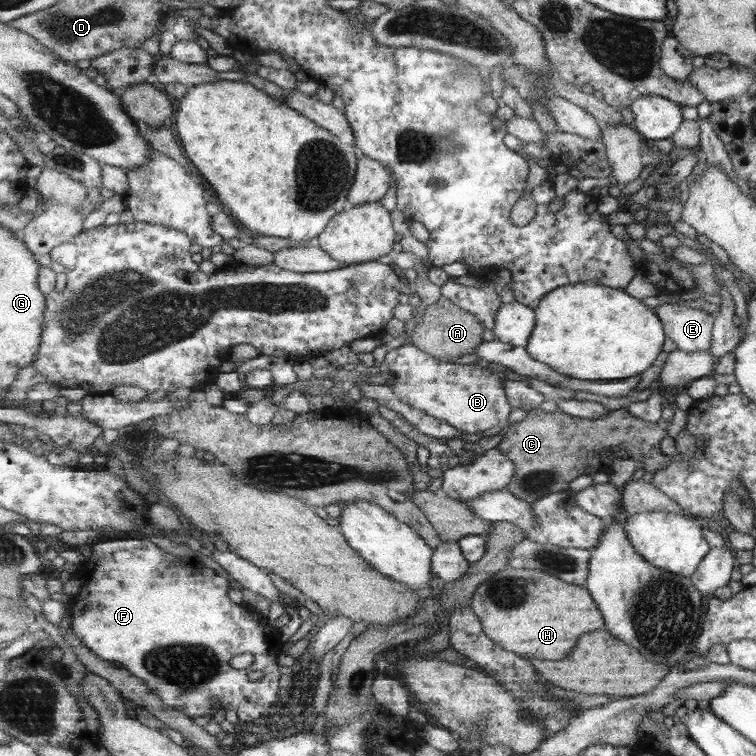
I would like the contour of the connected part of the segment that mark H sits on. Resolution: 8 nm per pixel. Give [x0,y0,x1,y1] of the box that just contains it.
[470,570,605,660]

